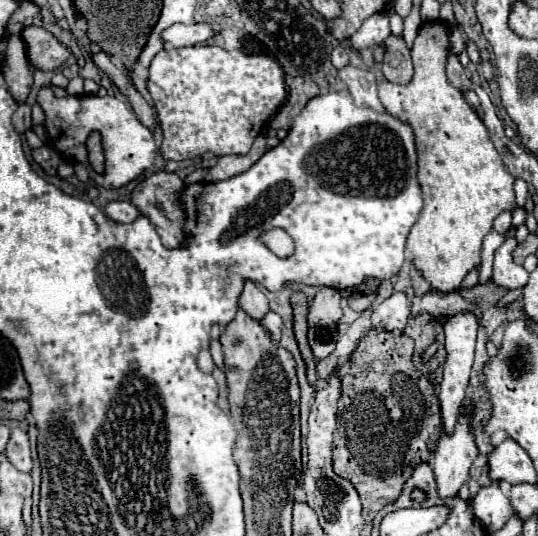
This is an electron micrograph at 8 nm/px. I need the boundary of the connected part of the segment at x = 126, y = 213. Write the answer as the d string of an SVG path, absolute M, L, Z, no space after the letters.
M112 201L104 207L104 213L118 223L132 223L138 217L138 209L130 201Z

